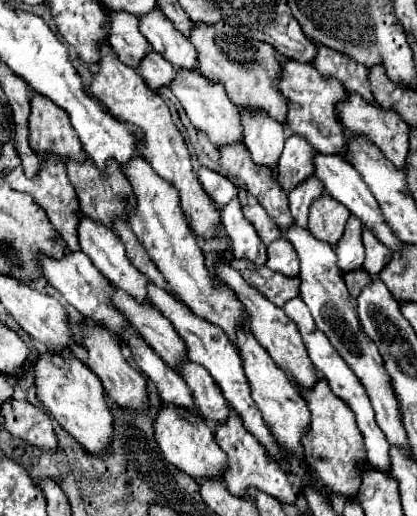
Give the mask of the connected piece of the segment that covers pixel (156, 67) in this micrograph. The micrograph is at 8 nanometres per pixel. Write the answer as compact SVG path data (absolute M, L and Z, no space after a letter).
M151 51L143 59L143 63L139 67L139 75L149 85L149 89L159 91L161 87L171 85L171 79L175 79L175 67L167 59L163 59L163 55Z

